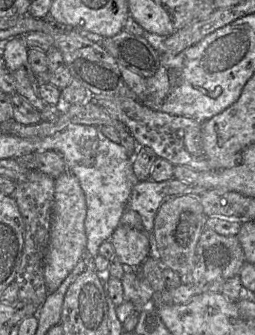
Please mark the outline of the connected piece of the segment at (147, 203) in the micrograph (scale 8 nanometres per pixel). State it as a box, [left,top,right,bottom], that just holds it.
[120,179,167,261]

